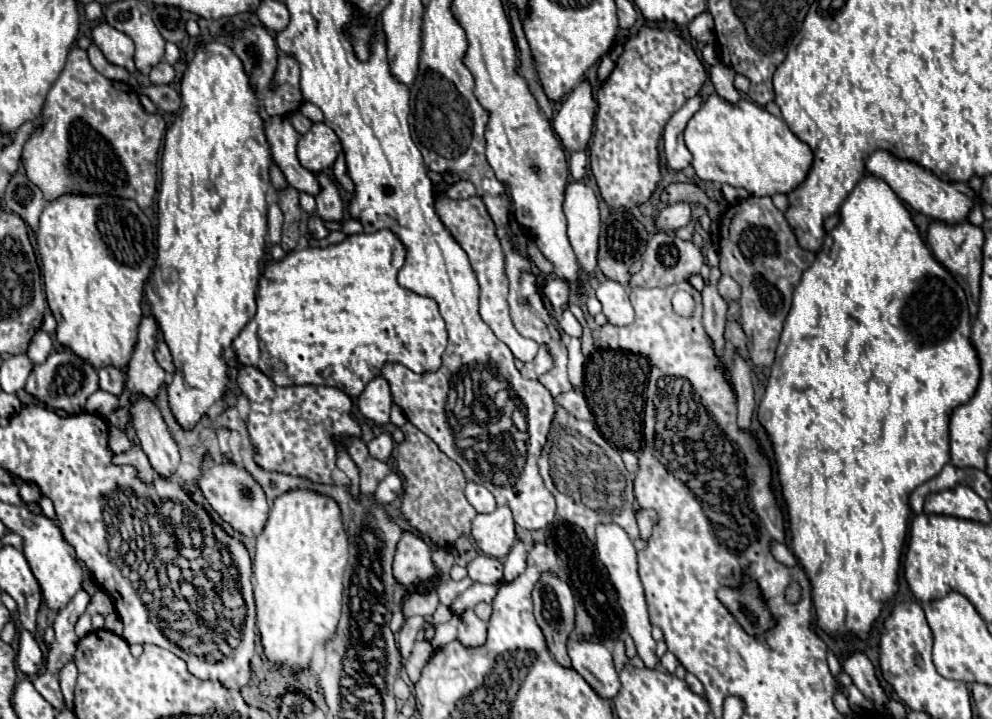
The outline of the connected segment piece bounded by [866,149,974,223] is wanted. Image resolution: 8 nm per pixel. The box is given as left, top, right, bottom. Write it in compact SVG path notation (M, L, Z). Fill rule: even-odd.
M876 151L874 155L870 155L868 165L866 165L868 173L882 177L892 191L912 209L932 217L932 219L948 219L948 223L952 223L952 219L966 219L970 207L972 207L972 189L968 189L966 183L956 183L956 181L942 181L940 177L936 177L932 171L924 169L922 165L910 161L910 159L900 159L896 155L892 155L890 151Z

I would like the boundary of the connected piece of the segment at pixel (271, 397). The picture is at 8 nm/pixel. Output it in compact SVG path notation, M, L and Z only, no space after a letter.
M242 367L238 373L238 385L250 403L248 433L256 451L256 463L264 471L334 485L332 471L336 469L338 457L336 443L344 443L348 437L362 437L360 425L350 417L352 399L336 387L278 387L256 367Z

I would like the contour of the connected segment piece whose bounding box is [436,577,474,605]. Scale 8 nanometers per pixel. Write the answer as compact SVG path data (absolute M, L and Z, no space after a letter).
M470 577L462 579L462 581L446 581L446 583L438 585L438 587L436 587L436 591L438 591L440 603L450 605L450 603L454 601L454 597L458 597L462 591L466 591L466 589L468 589L468 587L472 587L472 585L474 585L474 581L472 581Z

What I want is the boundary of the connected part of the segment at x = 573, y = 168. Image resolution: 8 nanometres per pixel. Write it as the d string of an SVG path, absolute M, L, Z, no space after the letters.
M572 153L570 155L570 175L572 179L580 181L586 173L586 153Z

